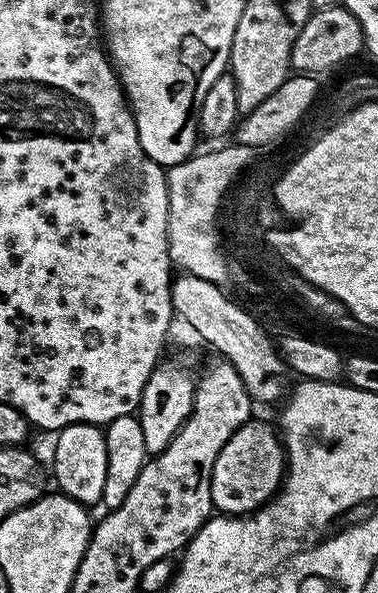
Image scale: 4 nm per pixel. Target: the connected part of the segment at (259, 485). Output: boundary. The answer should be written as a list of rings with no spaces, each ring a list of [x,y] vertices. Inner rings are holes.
[[[257,417],[250,418],[219,449],[211,473],[211,497],[214,508],[227,515],[248,515],[264,507],[280,492],[287,470],[287,456],[278,428],[269,423],[260,423]]]

